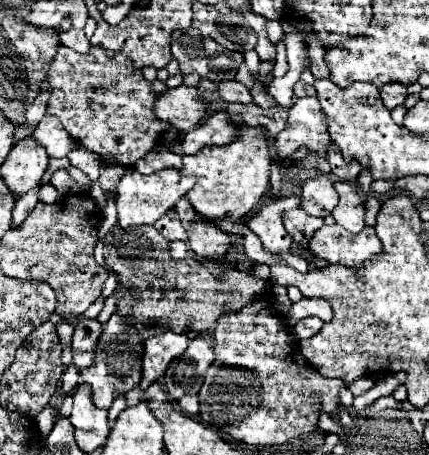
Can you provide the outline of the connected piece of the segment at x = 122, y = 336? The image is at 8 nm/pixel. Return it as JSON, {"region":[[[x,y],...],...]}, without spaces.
{"region":[[[115,311],[109,317],[109,321],[103,323],[103,333],[101,333],[101,339],[97,341],[93,367],[87,367],[85,371],[79,373],[81,379],[93,387],[93,403],[99,409],[109,409],[117,395],[131,391],[141,381],[143,351],[145,351],[145,345],[141,335],[137,335],[137,329],[129,325],[129,321],[123,321]]]}

